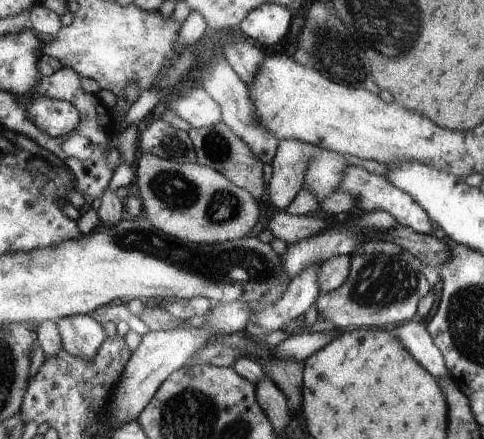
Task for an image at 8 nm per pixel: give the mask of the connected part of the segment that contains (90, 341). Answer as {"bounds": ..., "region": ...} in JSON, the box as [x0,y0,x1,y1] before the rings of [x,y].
{"bounds":[55,313,108,359],"region":[[[88,313],[59,319],[55,324],[63,348],[74,357],[93,359],[108,339],[102,325]]]}

